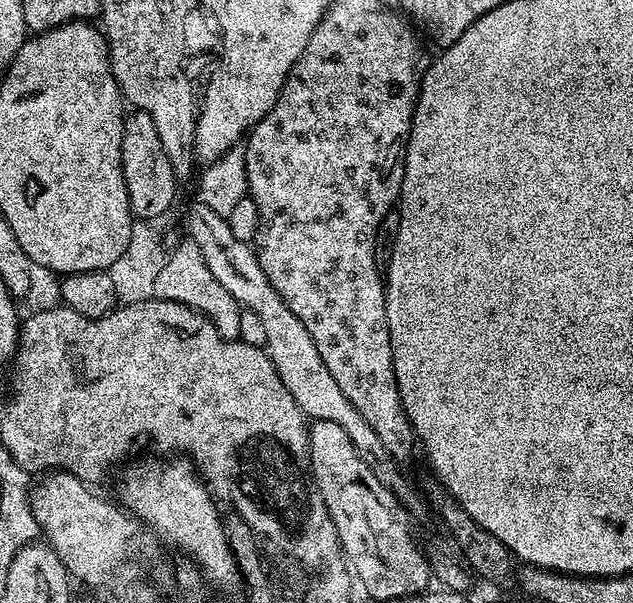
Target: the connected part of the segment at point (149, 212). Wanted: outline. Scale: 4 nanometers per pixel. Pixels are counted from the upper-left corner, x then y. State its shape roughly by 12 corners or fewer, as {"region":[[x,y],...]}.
{"region":[[148,113],[122,120],[122,168],[135,220],[175,206],[176,184]]}

